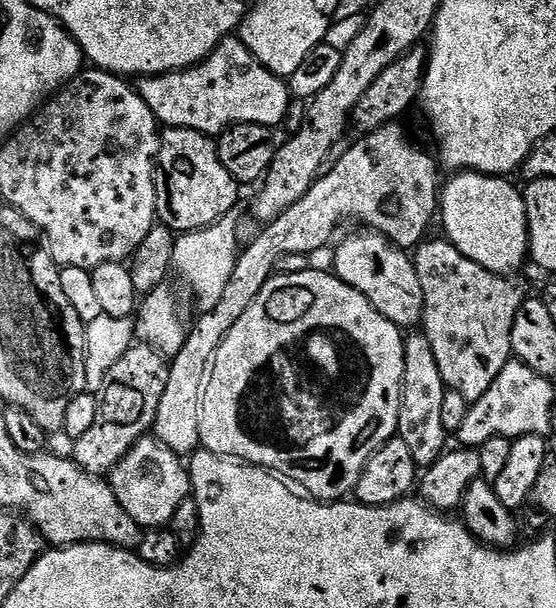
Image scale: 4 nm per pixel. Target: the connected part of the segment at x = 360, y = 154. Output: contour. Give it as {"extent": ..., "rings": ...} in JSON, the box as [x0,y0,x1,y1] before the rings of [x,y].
{"extent":[151,122,441,457],"rings":[[[400,122],[388,123],[379,129],[362,134],[361,140],[350,151],[336,156],[337,164],[335,164],[335,159],[332,166],[314,181],[311,189],[307,189],[307,193],[302,199],[295,201],[295,205],[291,205],[291,209],[287,209],[282,215],[272,219],[270,223],[264,224],[260,228],[261,232],[246,247],[244,244],[243,250],[235,261],[235,269],[231,272],[231,281],[227,281],[227,289],[223,289],[223,297],[219,297],[217,304],[204,312],[205,316],[194,327],[192,324],[191,330],[186,334],[183,349],[179,349],[179,353],[172,356],[169,363],[167,389],[163,393],[163,401],[159,401],[159,409],[151,431],[159,441],[163,441],[163,445],[171,448],[176,455],[189,457],[201,447],[199,417],[203,409],[205,386],[209,384],[209,372],[213,365],[213,359],[217,356],[219,345],[223,345],[231,325],[235,325],[235,321],[239,321],[239,317],[243,317],[243,313],[247,313],[247,309],[251,309],[251,305],[255,301],[255,297],[259,297],[263,285],[267,285],[267,281],[273,278],[277,271],[277,262],[280,259],[291,253],[316,256],[316,251],[321,251],[329,242],[331,242],[330,244],[334,242],[333,234],[336,233],[337,226],[344,219],[358,219],[359,222],[365,223],[361,225],[376,231],[379,235],[386,235],[395,246],[402,250],[414,250],[426,238],[428,234],[426,231],[432,219],[434,222],[439,211],[441,180],[439,181],[438,173],[441,173],[441,167],[436,156],[434,154],[432,156],[409,140],[406,131],[401,126]]]}

